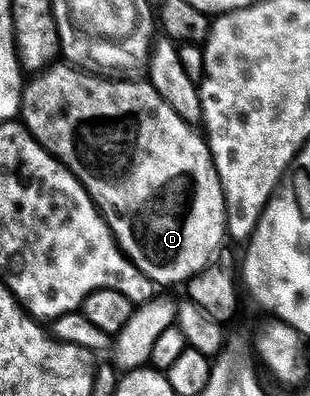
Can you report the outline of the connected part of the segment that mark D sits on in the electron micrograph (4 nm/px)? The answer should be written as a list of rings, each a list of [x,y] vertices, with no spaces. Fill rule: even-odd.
[[[58,62],[39,72],[33,77],[34,80],[25,85],[22,90],[22,110],[20,120],[31,132],[32,138],[36,140],[59,162],[63,164],[84,186],[84,190],[94,200],[98,211],[106,218],[106,225],[112,230],[114,239],[127,258],[136,265],[155,286],[162,284],[185,285],[196,274],[200,274],[219,255],[222,243],[227,243],[226,235],[226,199],[224,190],[220,186],[220,178],[216,174],[214,159],[210,153],[210,145],[206,137],[195,125],[190,124],[180,114],[160,98],[156,89],[141,79],[127,80],[125,78],[107,78],[101,74],[75,68],[66,62]]]

